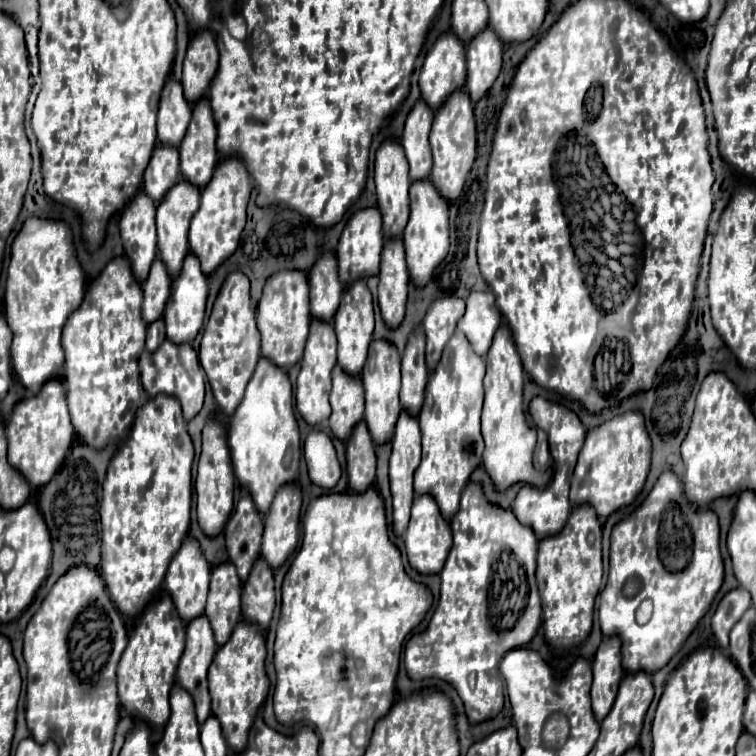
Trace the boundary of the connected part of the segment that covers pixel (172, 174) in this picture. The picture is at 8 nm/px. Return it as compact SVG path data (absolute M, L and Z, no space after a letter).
M157 143L143 175L143 191L159 203L179 179L179 151L173 145Z

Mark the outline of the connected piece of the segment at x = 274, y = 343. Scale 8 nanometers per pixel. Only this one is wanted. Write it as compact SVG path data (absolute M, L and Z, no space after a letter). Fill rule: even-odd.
M283 269L271 275L263 287L263 295L257 305L257 329L261 333L261 355L271 359L279 367L295 365L305 347L309 333L309 285L305 271Z

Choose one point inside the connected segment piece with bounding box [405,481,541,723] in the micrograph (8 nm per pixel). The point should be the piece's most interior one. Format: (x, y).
(489, 604)

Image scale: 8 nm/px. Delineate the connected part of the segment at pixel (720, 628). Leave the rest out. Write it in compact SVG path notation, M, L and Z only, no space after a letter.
M737 587L737 589L731 589L723 599L721 603L717 605L717 611L711 619L711 627L713 627L713 635L717 637L717 643L721 649L727 649L729 645L729 633L735 625L735 621L739 621L739 617L751 607L751 595Z

